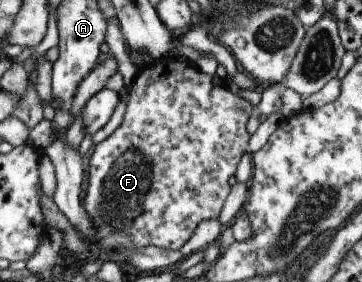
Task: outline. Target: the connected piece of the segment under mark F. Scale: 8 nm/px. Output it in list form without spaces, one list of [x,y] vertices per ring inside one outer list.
[[[168,53],[154,60],[150,64],[141,67],[130,92],[127,94],[126,112],[123,116],[122,123],[97,146],[93,146],[94,152],[90,156],[90,166],[88,166],[88,189],[84,196],[83,206],[92,220],[94,232],[90,234],[88,241],[84,239],[89,249],[96,252],[116,252],[116,250],[132,250],[138,248],[142,250],[144,246],[158,246],[168,250],[179,251],[187,240],[193,235],[196,226],[204,220],[218,218],[222,210],[224,201],[230,194],[230,187],[233,183],[236,166],[240,162],[242,155],[249,150],[248,141],[251,133],[246,130],[246,123],[250,118],[250,113],[254,106],[239,95],[233,94],[227,86],[227,80],[203,73],[198,70],[194,64],[186,58],[173,56]]]

